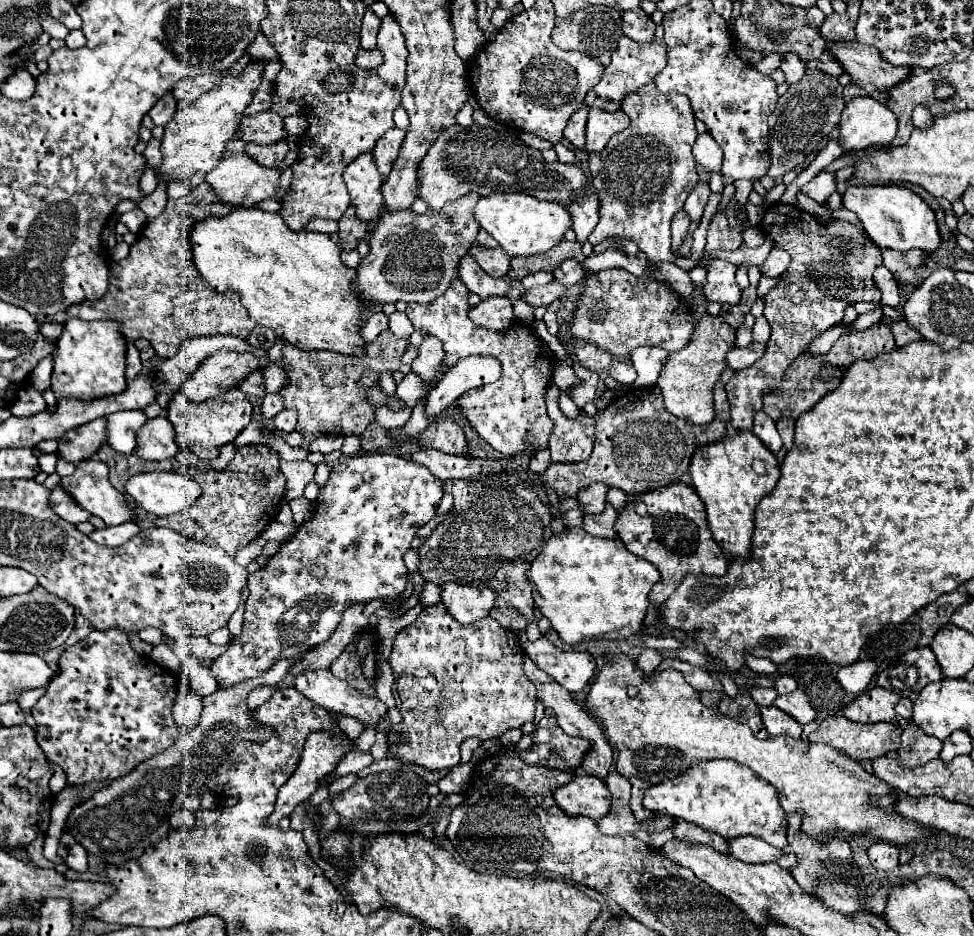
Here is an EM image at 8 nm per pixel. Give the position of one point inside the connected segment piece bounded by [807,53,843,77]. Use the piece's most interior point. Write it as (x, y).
(824, 63)

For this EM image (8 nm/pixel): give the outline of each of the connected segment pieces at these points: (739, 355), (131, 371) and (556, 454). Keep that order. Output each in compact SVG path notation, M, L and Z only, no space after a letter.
M751 343L749 347L733 347L727 353L727 367L739 371L745 367L751 367L761 355L765 353L765 345L763 343Z
M127 343L127 351L125 351L125 377L127 381L133 381L143 369L143 363L139 359L139 351L135 349L133 343Z
M551 383L545 389L545 403L549 417L555 421L555 433L549 441L551 461L553 463L579 463L587 461L593 451L593 437L595 437L595 423L585 411L581 411L575 419L567 419L559 411L559 397L561 389Z

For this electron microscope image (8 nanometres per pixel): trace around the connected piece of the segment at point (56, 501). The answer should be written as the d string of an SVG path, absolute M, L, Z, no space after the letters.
M59 485L49 495L49 507L53 513L57 513L61 519L69 523L83 523L89 519L89 513L79 509L79 505L75 505L75 501L71 501L71 497L67 497L63 489L59 489Z

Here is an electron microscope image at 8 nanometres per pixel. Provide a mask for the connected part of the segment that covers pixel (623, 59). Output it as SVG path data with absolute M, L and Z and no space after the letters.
M621 37L619 47L611 55L611 63L605 67L605 73L603 73L601 81L587 93L585 103L589 107L597 107L597 109L603 109L603 111L617 111L627 93L631 93L631 91L639 89L641 85L653 81L653 77L665 65L667 65L667 51L661 43L657 43L657 41L637 43L637 41L631 41L627 37Z

